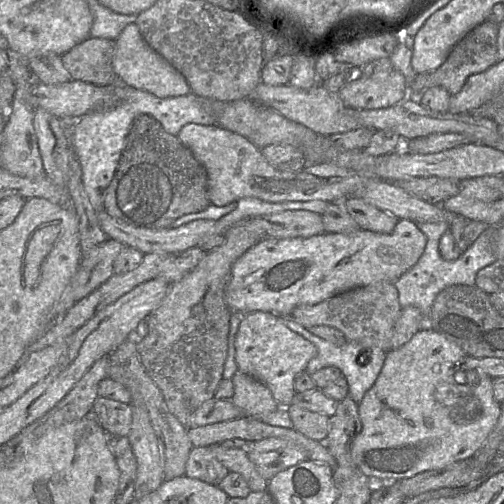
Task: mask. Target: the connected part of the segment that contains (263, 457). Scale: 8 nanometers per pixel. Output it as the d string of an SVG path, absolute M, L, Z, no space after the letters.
M274 437L251 442L246 451L259 474L268 481L279 472L308 459L293 442Z

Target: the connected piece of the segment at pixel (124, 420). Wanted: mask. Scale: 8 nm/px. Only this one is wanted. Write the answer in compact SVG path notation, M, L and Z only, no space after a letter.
M98 397L93 411L96 419L108 434L128 436L132 424L131 405Z

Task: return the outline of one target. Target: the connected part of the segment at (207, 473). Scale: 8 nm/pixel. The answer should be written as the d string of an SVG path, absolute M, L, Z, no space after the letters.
M194 447L187 459L184 476L218 485L228 473L228 469L218 461L211 447Z

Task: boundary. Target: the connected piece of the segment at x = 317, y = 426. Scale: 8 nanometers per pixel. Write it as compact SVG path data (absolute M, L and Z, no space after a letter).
M292 404L287 409L293 429L312 440L326 442L329 429L328 416Z

